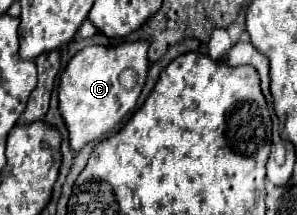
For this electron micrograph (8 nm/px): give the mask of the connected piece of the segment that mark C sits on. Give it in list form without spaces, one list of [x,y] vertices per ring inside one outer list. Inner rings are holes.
[[[138,40],[120,44],[116,48],[88,46],[80,50],[74,58],[70,58],[58,84],[58,108],[68,128],[68,142],[74,152],[82,150],[86,144],[94,140],[100,140],[134,110],[148,72],[146,52],[148,52],[146,40]],[[128,68],[132,68],[138,76],[136,86],[132,90],[120,88],[120,74]]]

